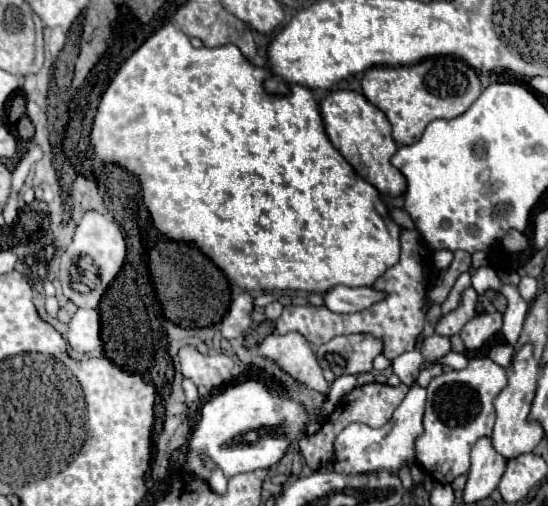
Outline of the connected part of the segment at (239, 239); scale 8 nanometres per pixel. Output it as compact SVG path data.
M166 23L122 63L122 67L116 71L114 79L102 93L90 131L94 157L104 165L118 165L126 169L140 181L144 205L150 211L152 223L160 235L168 237L170 241L196 243L204 251L204 255L208 255L214 265L244 291L296 289L310 293L326 293L334 285L372 285L388 267L396 265L396 261L400 259L400 227L388 217L388 209L382 203L378 189L364 181L360 175L356 175L352 165L332 147L324 131L320 107L314 101L310 89L292 83L288 85L286 95L272 95L264 91L264 81L268 77L270 71L266 67L256 67L254 63L250 63L240 53L240 49L236 49L236 45L196 49L192 47L186 33L176 29L172 23Z

